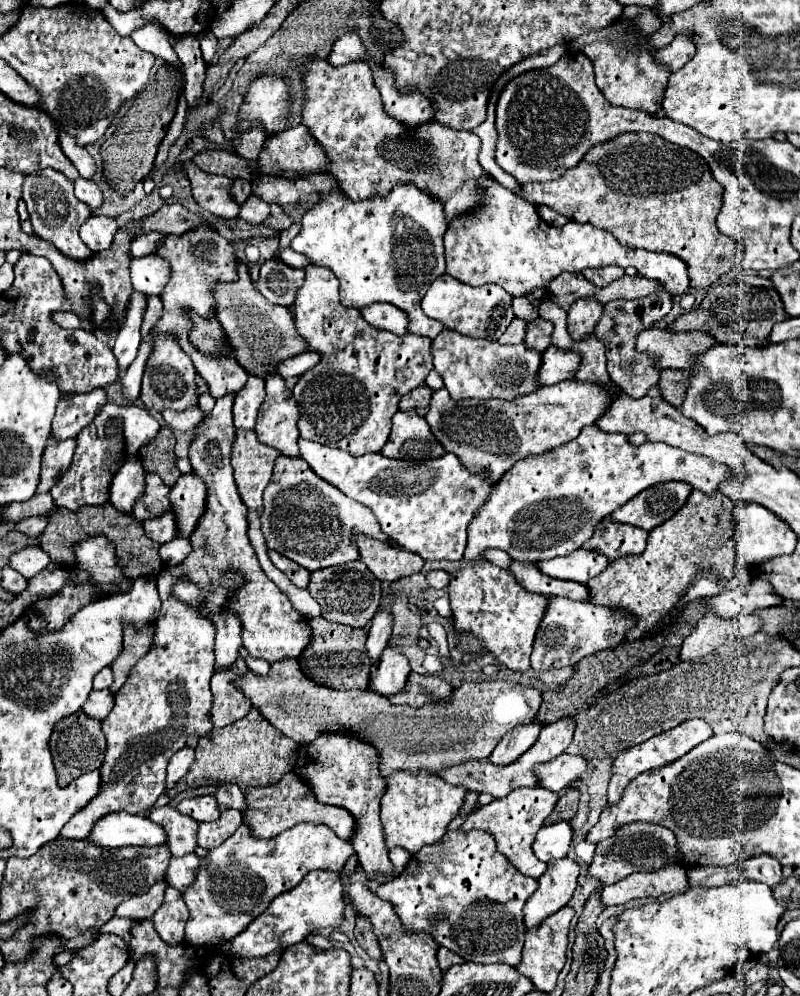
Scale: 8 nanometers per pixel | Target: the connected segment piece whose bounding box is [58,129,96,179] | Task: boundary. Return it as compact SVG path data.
M58 129L58 131L60 131L60 147L62 147L64 155L74 163L74 167L80 171L82 177L90 179L94 175L94 171L96 171L94 159L88 155L88 151L84 147L78 147L76 145L76 139L74 137L66 135L62 129Z

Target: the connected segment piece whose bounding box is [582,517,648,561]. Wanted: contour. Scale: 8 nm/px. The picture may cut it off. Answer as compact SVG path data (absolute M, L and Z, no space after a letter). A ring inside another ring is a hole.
M610 517L596 523L594 535L582 545L582 549L596 551L606 555L608 559L618 559L632 553L642 553L646 547L648 533L638 527L628 527L626 523L616 523Z

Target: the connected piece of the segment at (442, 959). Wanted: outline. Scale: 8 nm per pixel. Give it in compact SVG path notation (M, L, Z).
M440 947L438 949L438 963L440 963L440 969L442 971L448 971L452 965L464 963L464 959L460 955L456 955L454 951L448 951L446 947Z

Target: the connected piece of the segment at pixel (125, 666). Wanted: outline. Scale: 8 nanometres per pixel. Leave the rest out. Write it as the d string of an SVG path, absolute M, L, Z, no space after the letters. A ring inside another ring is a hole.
M148 625L142 631L134 631L132 627L124 629L124 649L120 657L112 663L112 673L114 673L114 683L110 685L112 693L120 691L120 687L124 685L122 677L128 677L128 671L132 671L138 659L142 659L148 653L152 645L152 635L154 635L154 625Z

